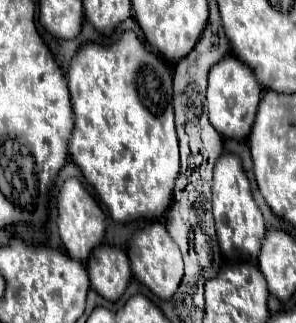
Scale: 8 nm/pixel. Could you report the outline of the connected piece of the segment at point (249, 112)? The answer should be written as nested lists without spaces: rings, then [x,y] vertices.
[[[227,55],[215,67],[211,67],[207,87],[207,115],[215,131],[219,131],[223,137],[237,141],[247,139],[255,121],[259,101],[261,101],[261,85],[257,83],[253,71],[237,57]]]

